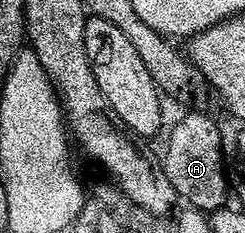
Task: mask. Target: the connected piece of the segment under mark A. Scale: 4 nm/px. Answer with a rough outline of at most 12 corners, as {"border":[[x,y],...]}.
{"border":[[206,114],[169,127],[160,161],[179,199],[223,209],[222,134]]}

